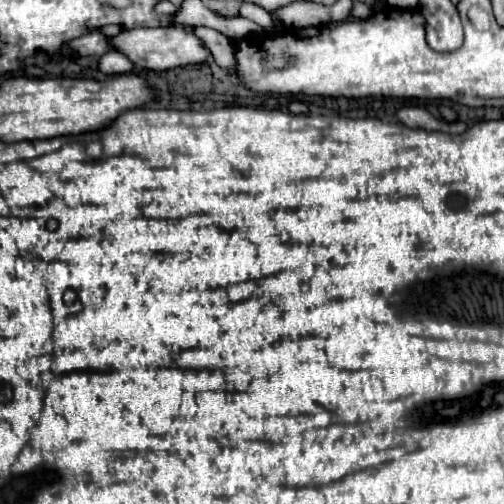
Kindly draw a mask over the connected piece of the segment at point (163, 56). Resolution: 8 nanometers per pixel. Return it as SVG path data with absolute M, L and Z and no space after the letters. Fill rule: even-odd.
M159 26L159 28L135 28L135 30L121 30L117 36L107 38L111 50L125 54L137 68L145 70L169 70L183 64L199 64L207 58L207 50L203 42L193 34L185 32L179 26Z

